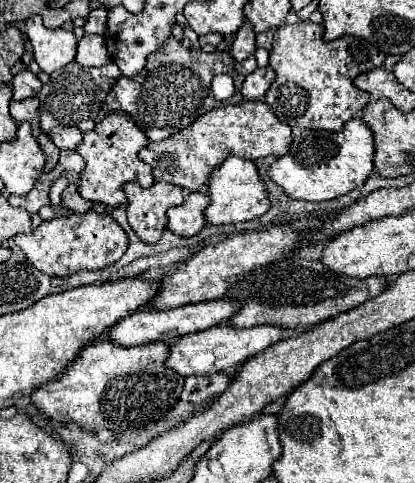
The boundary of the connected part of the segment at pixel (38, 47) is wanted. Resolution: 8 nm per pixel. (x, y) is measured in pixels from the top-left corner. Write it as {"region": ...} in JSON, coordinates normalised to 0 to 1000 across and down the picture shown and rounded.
{"region":[[[72,33],[63,41],[63,70],[82,104],[82,124],[116,153],[154,141],[183,116],[178,70],[154,58],[111,58],[96,33]]]}

